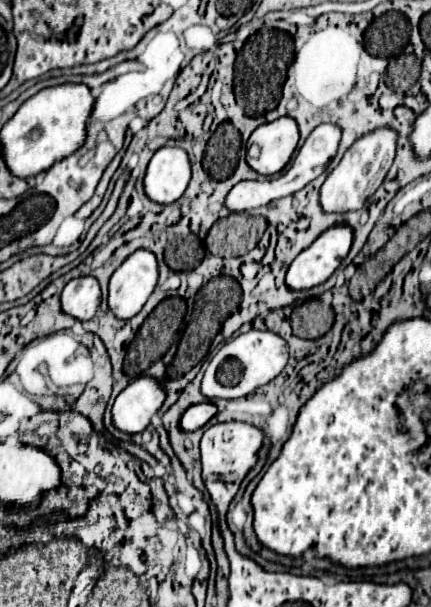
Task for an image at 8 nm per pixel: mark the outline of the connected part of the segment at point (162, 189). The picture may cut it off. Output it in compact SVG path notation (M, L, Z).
M164 146L152 156L146 176L144 192L156 204L176 202L190 180L190 160L184 148Z

